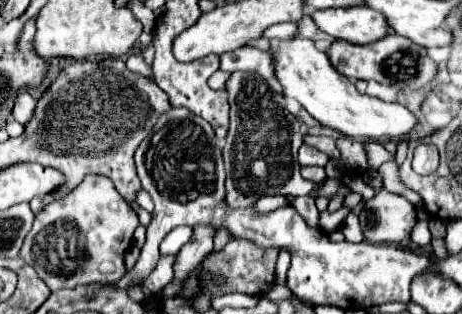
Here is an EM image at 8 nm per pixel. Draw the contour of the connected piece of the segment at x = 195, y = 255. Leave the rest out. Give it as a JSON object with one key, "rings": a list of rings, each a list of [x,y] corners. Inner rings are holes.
{"rings":[[[206,225],[194,227],[192,239],[176,255],[174,279],[162,289],[164,297],[176,297],[182,291],[184,281],[192,275],[192,271],[204,261],[204,257],[208,257],[208,253],[212,253],[214,233],[216,231],[212,227],[206,227]]]}

